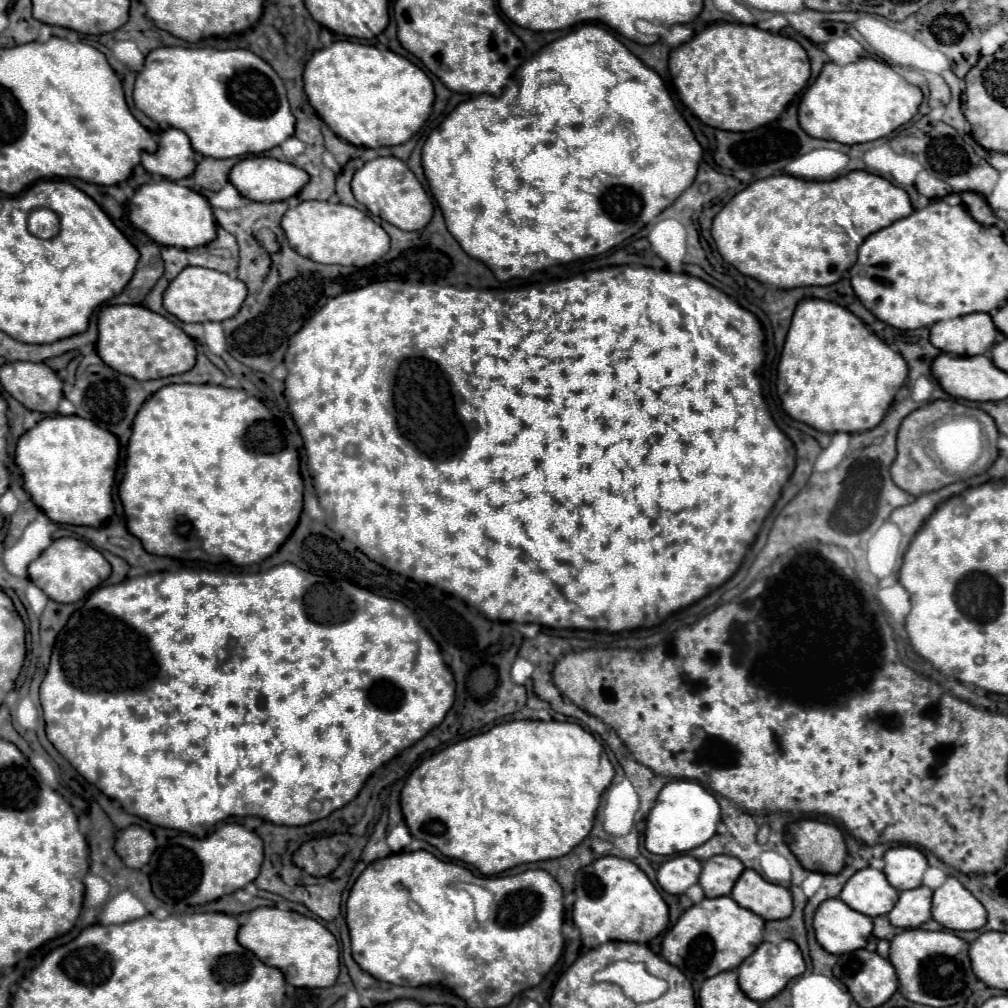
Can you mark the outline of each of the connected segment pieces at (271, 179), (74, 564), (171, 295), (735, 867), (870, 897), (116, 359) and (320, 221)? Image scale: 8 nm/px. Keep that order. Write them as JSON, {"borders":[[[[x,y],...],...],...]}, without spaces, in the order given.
{"borders":[[[[246,157],[238,161],[232,171],[230,171],[230,183],[238,189],[238,193],[250,201],[262,201],[262,203],[272,203],[272,201],[284,201],[300,191],[304,183],[308,183],[308,173],[298,169],[292,163],[278,161],[272,157]]],[[[60,537],[52,541],[52,545],[28,565],[30,581],[58,603],[74,603],[78,599],[84,599],[92,589],[106,581],[110,571],[110,563],[102,557],[100,551],[74,537]]],[[[186,267],[164,291],[166,311],[184,323],[230,319],[232,315],[236,315],[244,299],[246,299],[246,285],[240,279],[206,267]]],[[[714,855],[702,865],[698,883],[702,885],[706,897],[730,895],[736,879],[744,871],[744,865],[730,855]]],[[[864,867],[846,881],[840,899],[854,911],[860,911],[868,917],[878,917],[886,915],[894,907],[898,891],[886,881],[882,871]]],[[[106,305],[98,313],[98,341],[96,351],[100,359],[114,371],[130,375],[138,381],[160,379],[168,375],[186,373],[196,363],[194,339],[188,337],[166,317],[142,305]]],[[[302,201],[298,207],[286,211],[282,229],[286,231],[290,247],[316,263],[366,267],[386,255],[390,247],[388,233],[368,213],[342,203]]]]}

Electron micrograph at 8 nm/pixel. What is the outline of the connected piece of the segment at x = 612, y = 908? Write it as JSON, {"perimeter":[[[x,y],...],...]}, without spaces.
{"perimeter":[[[614,855],[600,857],[576,873],[576,901],[574,901],[574,925],[580,929],[582,945],[592,949],[606,941],[634,941],[648,943],[668,927],[668,905],[650,883],[646,873],[632,861]]]}

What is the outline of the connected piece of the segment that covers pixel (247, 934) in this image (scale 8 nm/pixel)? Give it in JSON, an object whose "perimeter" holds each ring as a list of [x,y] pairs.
{"perimeter":[[[258,907],[240,917],[238,943],[252,951],[262,963],[284,973],[294,987],[330,987],[340,973],[340,949],[336,937],[316,919],[296,911],[282,911],[278,907]]]}

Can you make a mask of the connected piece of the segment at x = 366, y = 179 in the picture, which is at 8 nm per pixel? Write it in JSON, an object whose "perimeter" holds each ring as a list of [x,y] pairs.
{"perimeter":[[[376,157],[366,161],[352,177],[352,193],[372,215],[400,227],[402,231],[420,231],[420,227],[426,227],[432,219],[432,199],[406,163],[396,157]]]}

